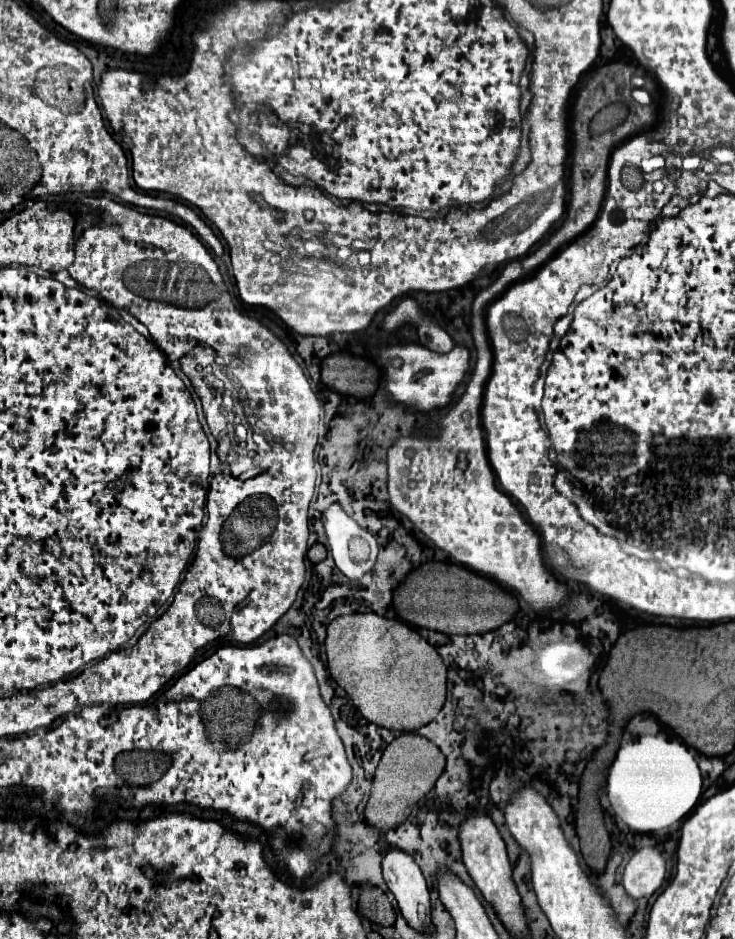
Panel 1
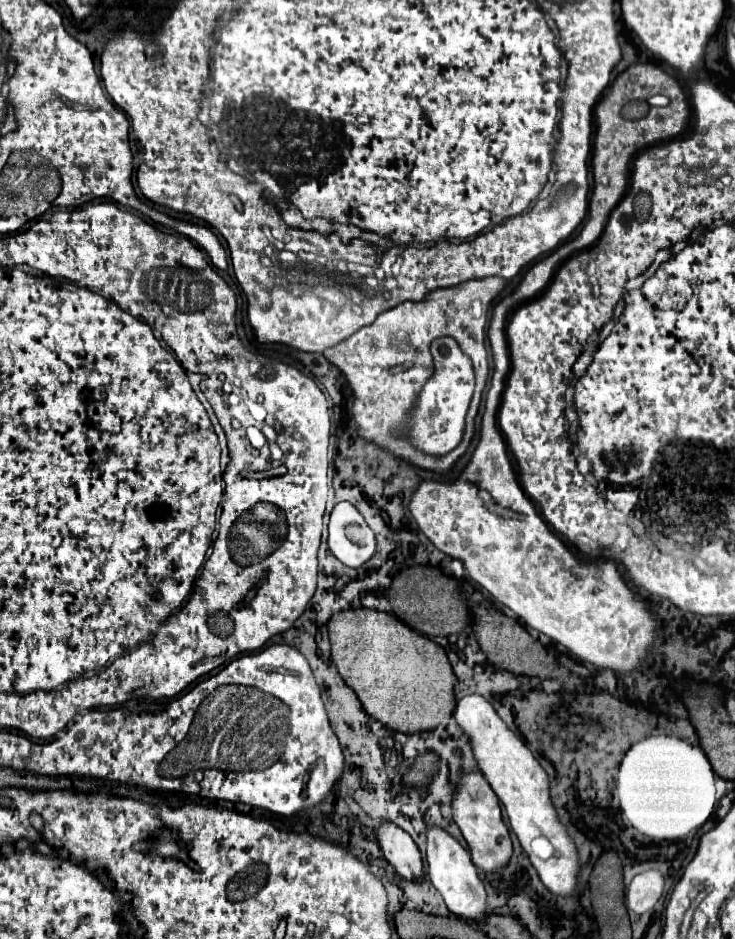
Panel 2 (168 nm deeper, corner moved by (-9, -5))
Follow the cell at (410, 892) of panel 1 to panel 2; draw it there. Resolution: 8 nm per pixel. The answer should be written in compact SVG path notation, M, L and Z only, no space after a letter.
M383 822L377 830L377 838L385 854L385 860L395 868L397 876L413 882L423 880L421 852L407 832L403 832L391 822Z

